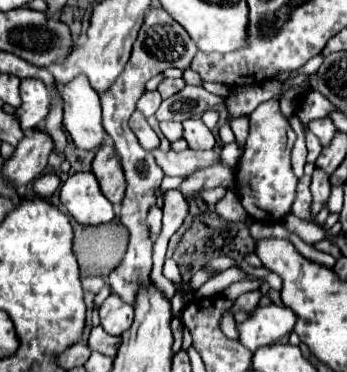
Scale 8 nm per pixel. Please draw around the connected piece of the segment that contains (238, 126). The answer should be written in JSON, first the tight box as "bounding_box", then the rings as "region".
{"bounding_box":[228,115,248,157],"region":[[[228,115],[228,125],[232,127],[234,135],[238,137],[240,157],[242,157],[242,153],[244,153],[244,143],[246,143],[246,133],[248,133],[248,115],[238,115],[238,117]]]}

